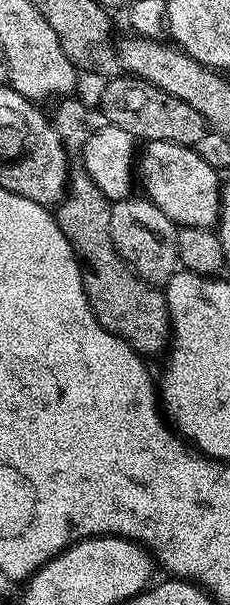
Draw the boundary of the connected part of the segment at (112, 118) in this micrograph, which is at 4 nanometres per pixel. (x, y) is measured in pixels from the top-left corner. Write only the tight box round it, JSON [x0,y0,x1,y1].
[99,75,209,146]

